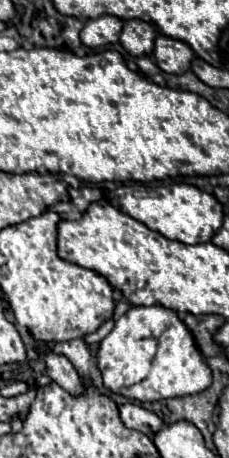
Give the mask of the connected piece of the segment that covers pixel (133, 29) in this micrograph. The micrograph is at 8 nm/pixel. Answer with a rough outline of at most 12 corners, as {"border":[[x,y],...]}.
{"border":[[126,20],[120,44],[132,56],[154,48],[156,28]]}

